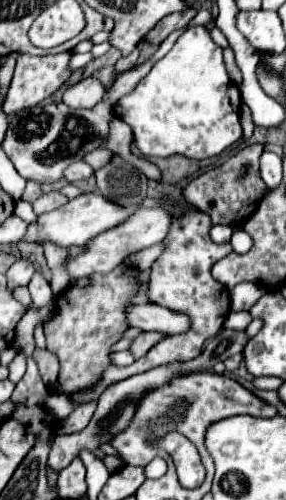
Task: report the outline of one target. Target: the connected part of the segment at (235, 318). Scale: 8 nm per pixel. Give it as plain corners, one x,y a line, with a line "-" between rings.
247,310
231,312
231,314
227,316
227,320
225,320
225,326
227,326
227,328
235,328
235,330
243,330
243,328
249,326
251,320
253,320
253,318
251,318
251,314
249,314

